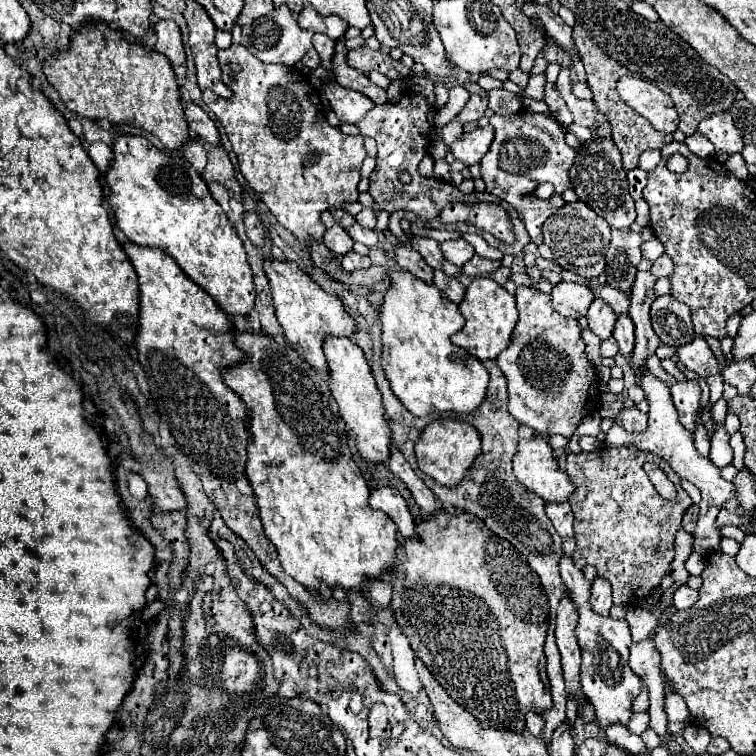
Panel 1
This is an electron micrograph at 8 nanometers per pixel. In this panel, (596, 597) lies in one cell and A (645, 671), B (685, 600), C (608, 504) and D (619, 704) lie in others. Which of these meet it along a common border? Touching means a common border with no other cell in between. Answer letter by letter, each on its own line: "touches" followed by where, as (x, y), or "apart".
A: apart
B: apart
C: touches (609, 584)
D: touches (590, 604)

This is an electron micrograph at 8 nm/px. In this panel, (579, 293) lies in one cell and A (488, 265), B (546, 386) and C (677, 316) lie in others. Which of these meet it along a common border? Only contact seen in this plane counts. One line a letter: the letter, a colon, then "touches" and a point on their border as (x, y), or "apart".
A: apart
B: touches (557, 310)
C: apart

